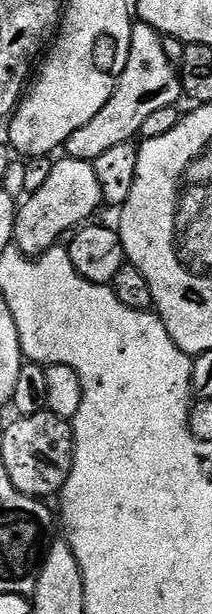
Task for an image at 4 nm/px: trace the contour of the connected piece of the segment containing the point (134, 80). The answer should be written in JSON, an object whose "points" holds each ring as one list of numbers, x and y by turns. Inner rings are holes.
{"points":[[137,21,132,27,126,68,116,81,110,100,101,108,98,116,90,120,90,124,78,128,78,132,64,141,63,153,69,158,93,163,98,156,102,156,102,152,114,148,114,144,133,141,139,135,142,124,146,124,146,116,158,112,158,108,176,106,179,98,182,98,180,76,178,70,170,66,163,37,153,26]]}

